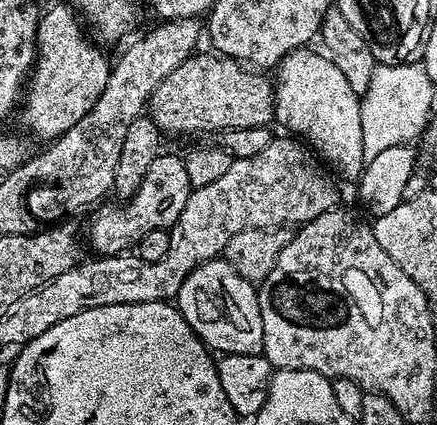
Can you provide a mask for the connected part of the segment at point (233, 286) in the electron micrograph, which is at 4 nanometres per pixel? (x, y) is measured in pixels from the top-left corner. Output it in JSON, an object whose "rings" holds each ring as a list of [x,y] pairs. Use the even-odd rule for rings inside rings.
{"rings":[[[218,256],[199,264],[183,288],[179,288],[175,305],[191,324],[193,331],[210,351],[223,354],[260,354],[263,344],[263,316],[259,312],[258,287],[248,282],[224,257]]]}

